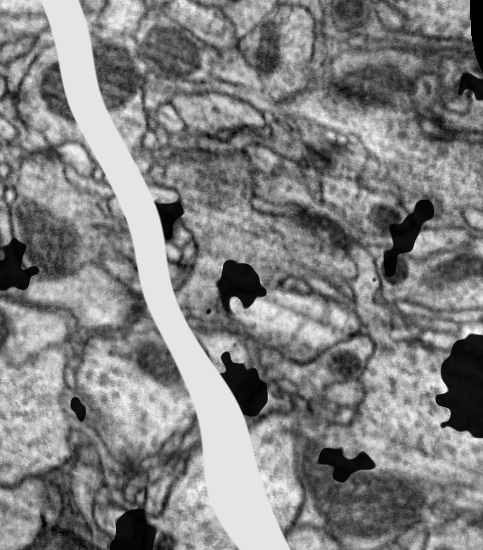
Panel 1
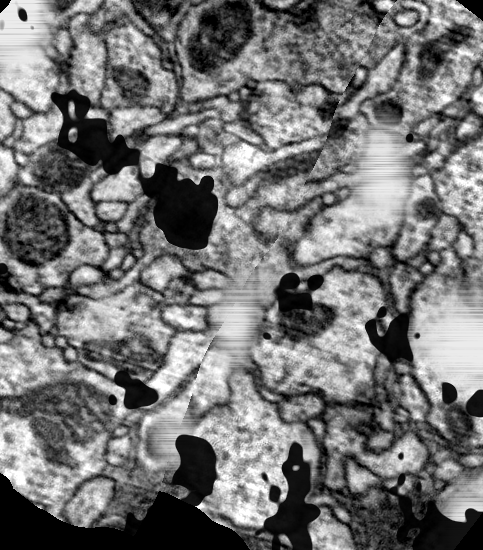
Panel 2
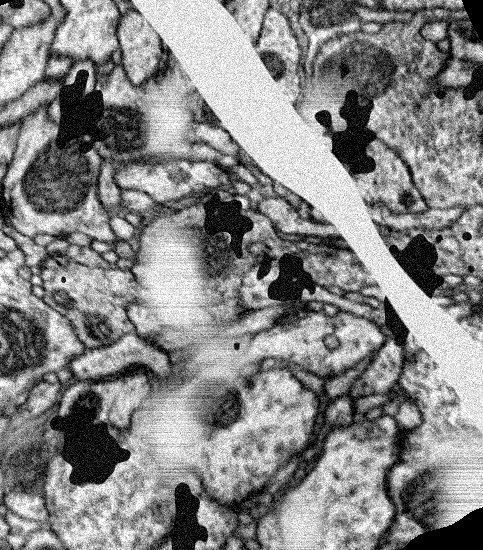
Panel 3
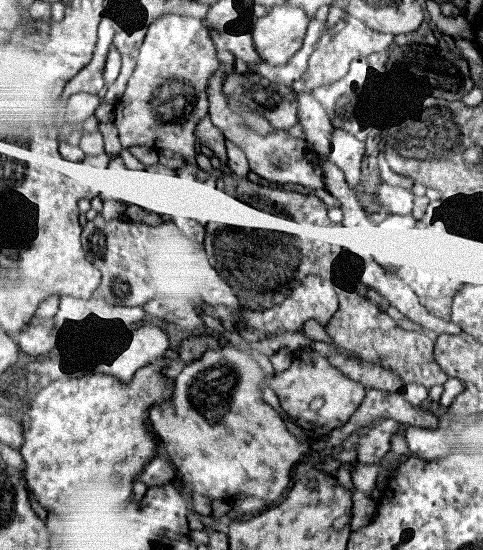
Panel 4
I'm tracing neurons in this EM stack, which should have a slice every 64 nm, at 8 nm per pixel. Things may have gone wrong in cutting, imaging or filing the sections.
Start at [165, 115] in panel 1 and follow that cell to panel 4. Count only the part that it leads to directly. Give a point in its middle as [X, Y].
[238, 163]

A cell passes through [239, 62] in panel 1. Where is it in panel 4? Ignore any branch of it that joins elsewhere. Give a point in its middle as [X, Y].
[348, 154]

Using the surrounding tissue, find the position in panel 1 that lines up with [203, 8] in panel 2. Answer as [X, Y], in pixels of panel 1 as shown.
[377, 55]

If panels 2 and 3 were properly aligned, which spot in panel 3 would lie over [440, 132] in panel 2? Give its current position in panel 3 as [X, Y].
[466, 291]

